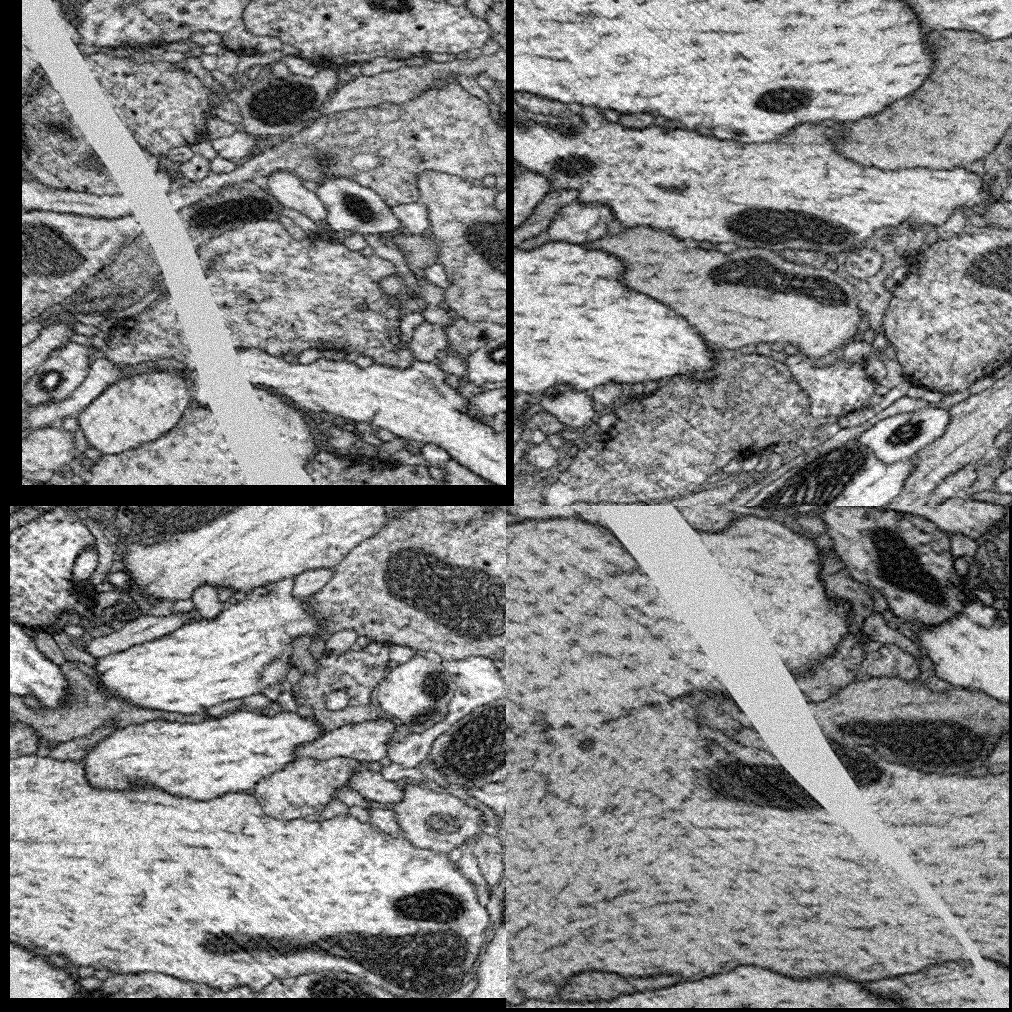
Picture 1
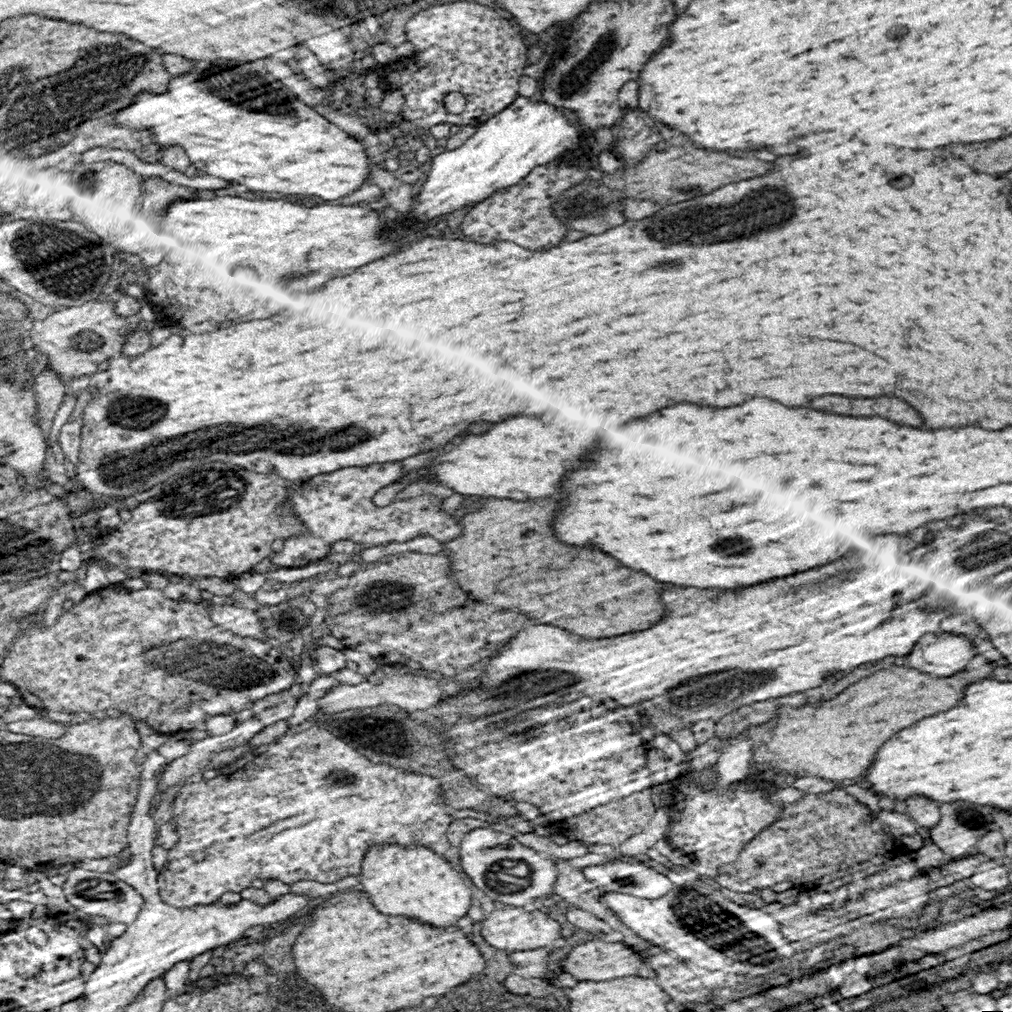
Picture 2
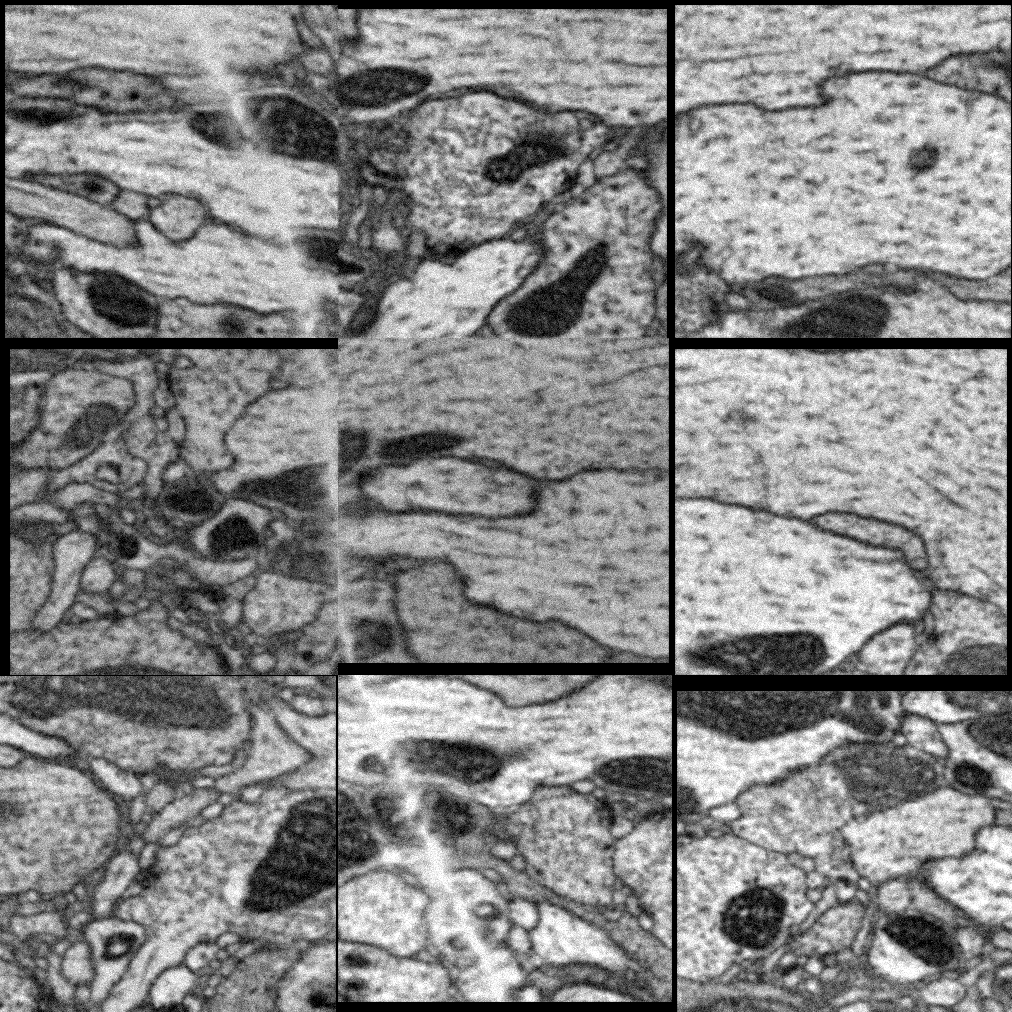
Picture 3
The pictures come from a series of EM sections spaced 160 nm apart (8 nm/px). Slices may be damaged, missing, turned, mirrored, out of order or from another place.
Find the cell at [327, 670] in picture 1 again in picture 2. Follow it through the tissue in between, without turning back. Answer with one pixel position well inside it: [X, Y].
[158, 194]

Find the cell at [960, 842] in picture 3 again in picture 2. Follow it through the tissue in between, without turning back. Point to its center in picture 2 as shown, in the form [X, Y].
[839, 740]

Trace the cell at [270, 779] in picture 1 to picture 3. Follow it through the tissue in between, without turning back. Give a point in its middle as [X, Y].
[234, 355]

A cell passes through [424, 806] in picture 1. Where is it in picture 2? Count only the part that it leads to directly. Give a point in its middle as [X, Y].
[76, 340]

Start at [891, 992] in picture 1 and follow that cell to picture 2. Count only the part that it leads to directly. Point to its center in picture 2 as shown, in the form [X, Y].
[521, 459]

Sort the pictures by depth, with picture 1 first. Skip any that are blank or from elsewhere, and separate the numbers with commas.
1, 2, 3

